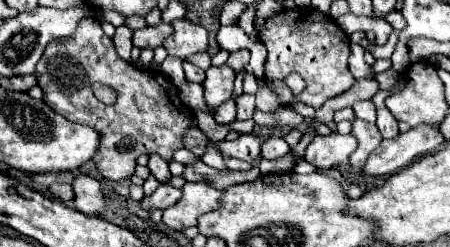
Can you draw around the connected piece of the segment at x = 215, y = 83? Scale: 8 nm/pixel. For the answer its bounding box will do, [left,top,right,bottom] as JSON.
[202,63,236,109]

